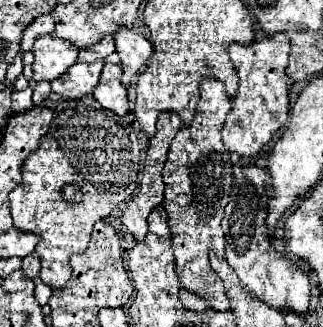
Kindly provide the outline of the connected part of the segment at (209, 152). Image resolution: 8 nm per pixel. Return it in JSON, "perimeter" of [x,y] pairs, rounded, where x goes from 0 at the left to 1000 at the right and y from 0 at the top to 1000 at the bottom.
{"perimeter":[[[628,245],[616,257],[622,306],[604,336],[604,361],[585,385],[567,385],[529,434],[523,483],[505,514],[511,557],[511,612],[505,636],[517,648],[517,679],[529,697],[529,752],[542,765],[542,826],[560,869],[579,887],[628,881],[628,862],[653,862],[653,893],[598,893],[616,911],[653,924],[659,942],[709,942],[709,917],[690,893],[690,862],[647,813],[647,765],[666,765],[672,783],[697,777],[690,728],[690,642],[709,618],[709,581],[721,563],[721,508],[709,465],[684,440],[684,391],[715,336],[715,300],[697,281],[690,251]]]}

